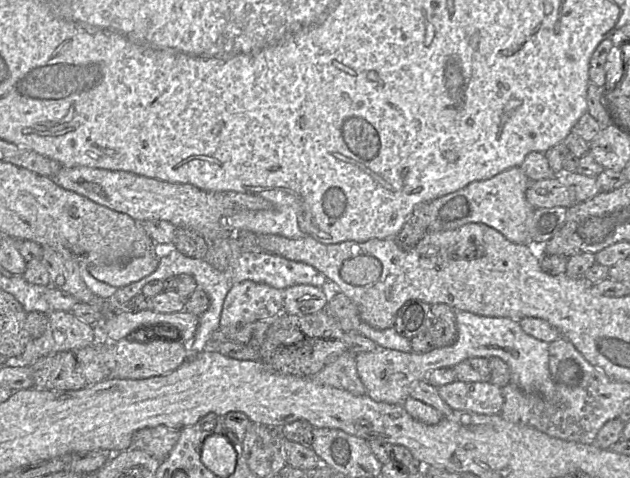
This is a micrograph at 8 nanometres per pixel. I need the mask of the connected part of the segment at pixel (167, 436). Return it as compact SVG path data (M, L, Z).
M157 426L137 431L129 449L145 451L159 461L163 461L177 443L180 429Z

